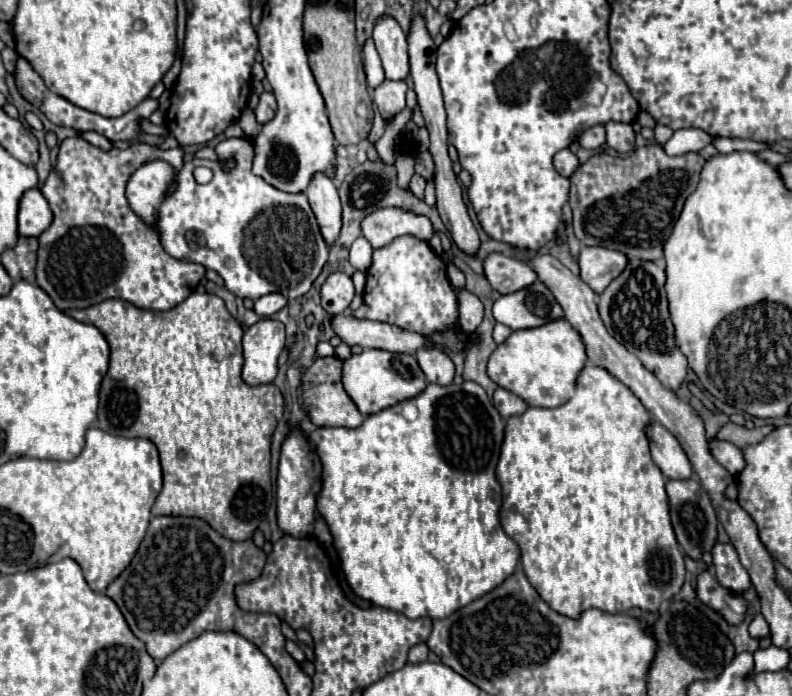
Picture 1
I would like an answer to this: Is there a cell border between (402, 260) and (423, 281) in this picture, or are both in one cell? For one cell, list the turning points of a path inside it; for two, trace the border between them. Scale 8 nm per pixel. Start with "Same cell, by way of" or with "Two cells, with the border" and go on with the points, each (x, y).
Same cell, by way of (416, 290)

